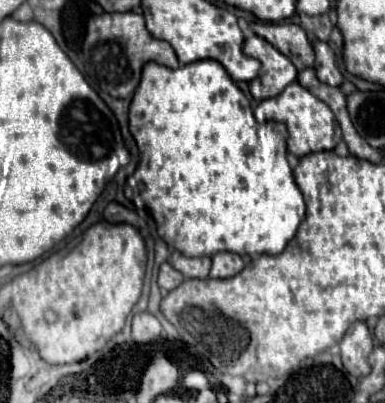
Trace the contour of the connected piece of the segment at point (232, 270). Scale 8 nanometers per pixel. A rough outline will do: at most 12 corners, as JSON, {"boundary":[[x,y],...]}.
{"boundary":[[233,253],[213,255],[209,277],[227,279],[243,269],[243,259]]}

